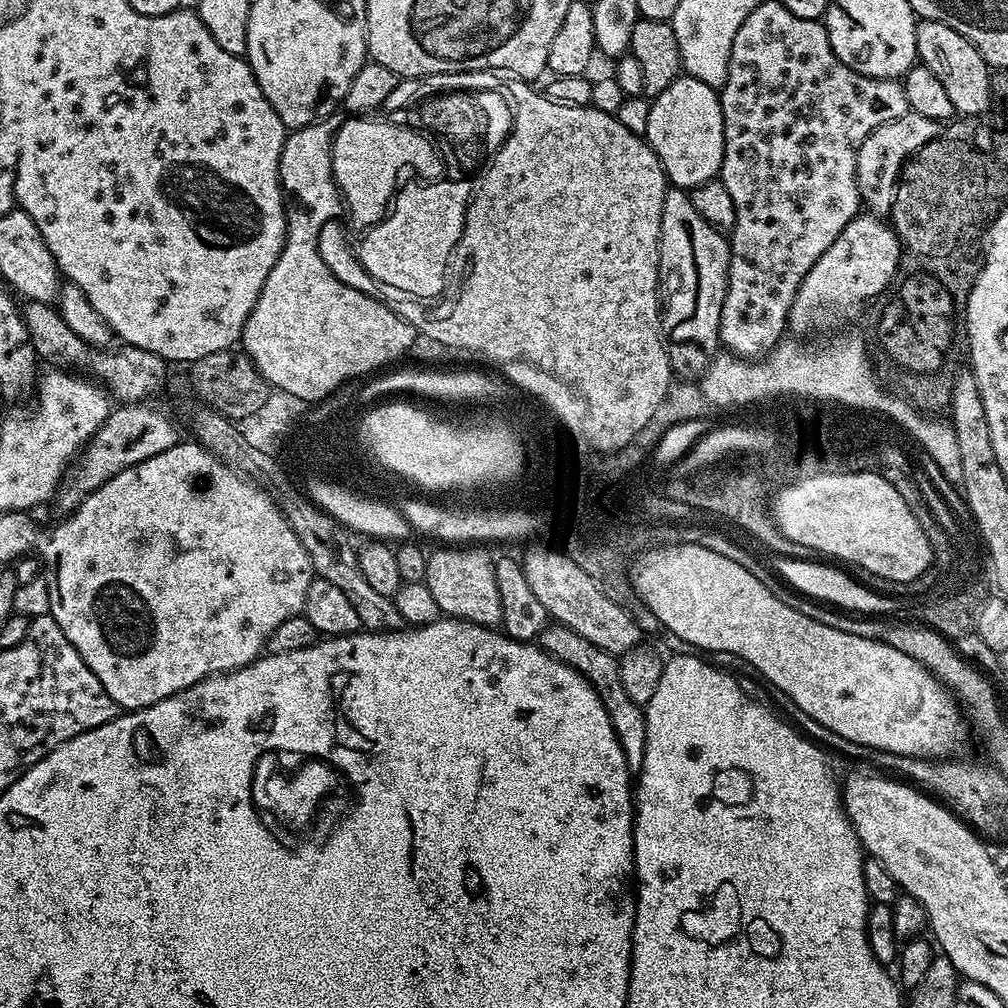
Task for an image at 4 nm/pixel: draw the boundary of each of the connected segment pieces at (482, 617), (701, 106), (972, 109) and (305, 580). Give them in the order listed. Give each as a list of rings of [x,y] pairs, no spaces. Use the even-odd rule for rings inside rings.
[[[440,546],[437,549],[428,556],[423,584],[433,594],[441,613],[454,620],[469,620],[487,628],[496,628],[502,618],[502,598],[498,598],[498,581],[494,578],[496,562],[493,553],[488,553],[484,546]]]
[[[687,74],[676,77],[662,94],[658,94],[650,103],[650,122],[646,122],[644,136],[654,150],[658,162],[664,167],[664,174],[669,185],[691,190],[702,186],[708,180],[719,177],[722,158],[724,157],[724,127],[722,126],[722,106],[717,89],[698,82],[698,78]]]
[[[920,20],[916,25],[916,54],[942,82],[954,110],[960,116],[981,117],[992,107],[992,72],[982,54],[958,30],[950,30],[946,22]]]
[[[199,442],[175,444],[170,446],[170,450],[162,450],[162,454],[154,454],[154,458],[146,458],[146,462],[138,462],[138,466],[122,470],[122,474],[115,474],[85,497],[71,515],[72,564],[68,564],[68,560],[60,560],[60,568],[64,568],[64,572],[60,572],[58,626],[62,626],[62,634],[66,634],[74,650],[78,650],[82,662],[94,670],[98,682],[102,682],[102,690],[106,690],[106,694],[110,694],[122,710],[149,708],[208,676],[233,672],[253,664],[265,651],[275,627],[286,622],[286,618],[301,615],[304,611],[306,590],[310,590],[314,573],[302,542],[298,542],[298,534],[294,534],[290,522],[280,513],[276,501],[267,492],[235,472],[229,464],[223,464]]]

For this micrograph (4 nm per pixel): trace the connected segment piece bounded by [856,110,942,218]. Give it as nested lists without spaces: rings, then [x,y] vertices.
[[[909,110],[902,118],[886,122],[869,134],[866,142],[862,142],[862,150],[858,150],[856,163],[856,181],[860,199],[869,213],[881,218],[891,213],[892,203],[896,197],[896,181],[900,178],[905,160],[910,159],[918,150],[922,150],[922,146],[926,146],[926,142],[939,136],[941,131],[941,121],[922,118],[922,114]]]

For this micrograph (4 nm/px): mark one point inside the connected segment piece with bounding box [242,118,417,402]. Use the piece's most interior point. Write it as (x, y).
(309, 333)

